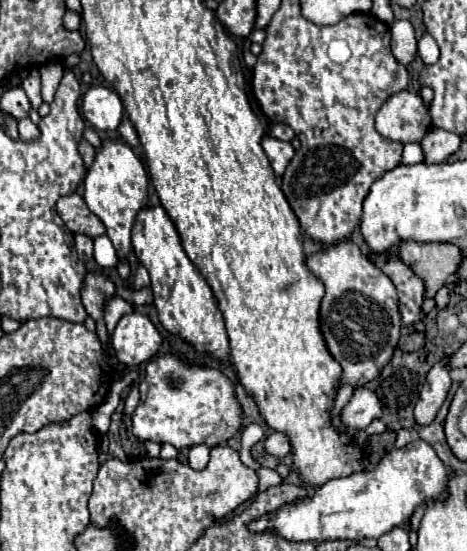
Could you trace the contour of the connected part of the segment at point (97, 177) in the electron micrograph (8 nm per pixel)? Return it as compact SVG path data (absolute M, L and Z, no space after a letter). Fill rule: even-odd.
M102 141L94 165L88 169L84 181L84 201L88 209L104 223L106 235L116 247L120 259L130 255L130 231L140 209L148 207L148 173L142 161L132 153L130 145L122 141Z

